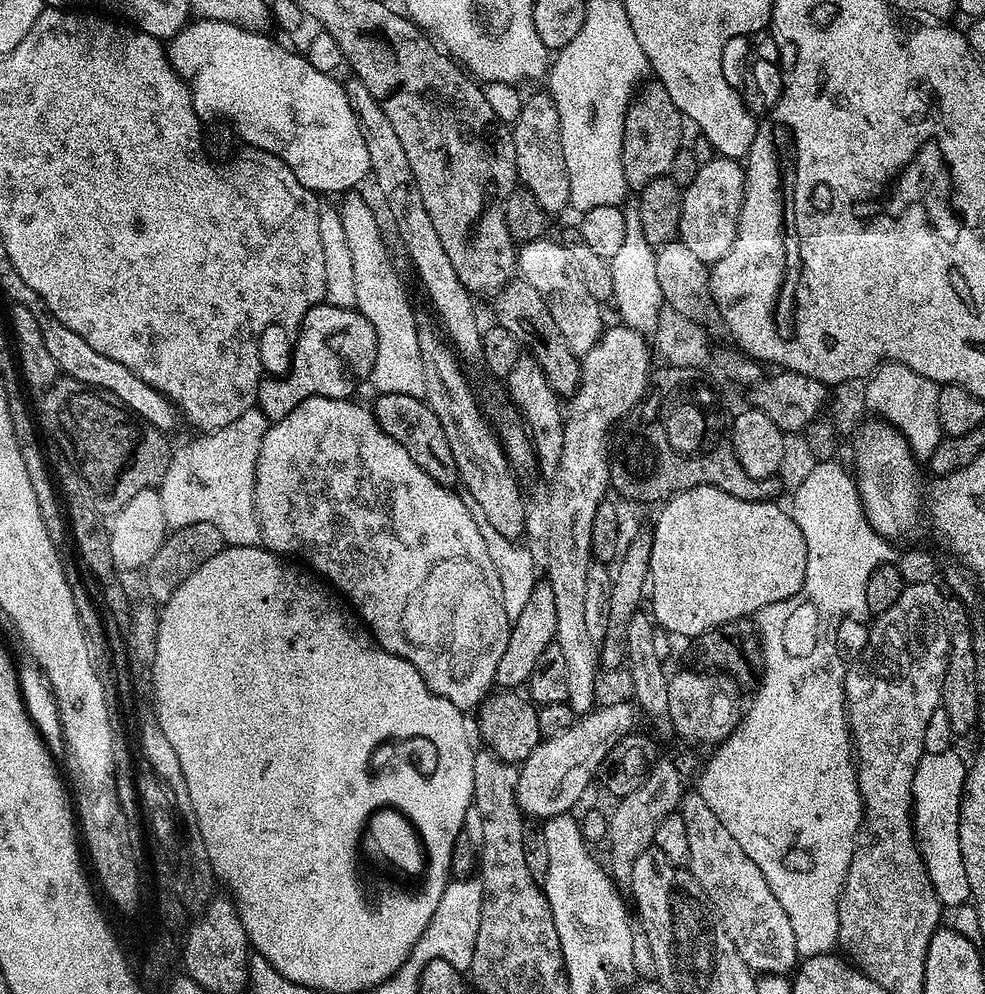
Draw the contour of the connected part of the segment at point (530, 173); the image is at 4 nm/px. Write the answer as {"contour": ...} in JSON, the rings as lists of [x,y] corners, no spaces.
{"contour":[[[540,90],[524,100],[516,124],[511,125],[514,154],[516,155],[516,174],[519,183],[538,198],[538,206],[549,214],[569,207],[570,178],[566,174],[566,158],[562,154],[562,134],[558,106],[547,90]]]}

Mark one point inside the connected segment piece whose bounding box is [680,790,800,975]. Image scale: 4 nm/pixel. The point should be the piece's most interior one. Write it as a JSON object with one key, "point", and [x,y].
{"point":[751,915]}

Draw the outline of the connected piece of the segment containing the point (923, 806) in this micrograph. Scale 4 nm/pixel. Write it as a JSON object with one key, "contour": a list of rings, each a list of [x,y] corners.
{"contour":[[[953,750],[942,754],[924,753],[916,768],[912,783],[912,814],[916,826],[917,843],[922,845],[924,864],[936,896],[945,906],[958,906],[969,901],[969,884],[961,866],[958,826],[960,803],[964,797],[964,783],[969,765]]]}

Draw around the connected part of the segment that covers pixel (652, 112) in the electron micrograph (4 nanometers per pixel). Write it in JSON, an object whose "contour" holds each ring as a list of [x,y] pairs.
{"contour":[[[659,82],[648,83],[639,85],[624,119],[622,170],[628,187],[632,190],[644,188],[650,182],[654,182],[654,178],[669,175],[674,156],[682,148],[680,139],[683,138],[686,127],[686,121],[681,116],[678,106],[674,106],[670,94],[666,94],[666,86]]]}

